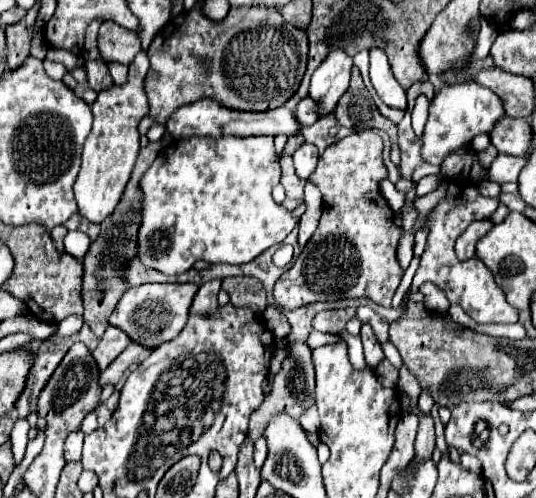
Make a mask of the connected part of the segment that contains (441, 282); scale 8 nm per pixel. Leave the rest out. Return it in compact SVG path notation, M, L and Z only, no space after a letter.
M448 180L446 196L430 210L430 214L422 222L422 228L428 230L428 238L426 238L426 250L420 258L420 266L412 282L412 290L418 290L422 282L430 280L448 296L452 304L460 304L464 312L478 324L518 322L518 310L506 304L506 298L502 296L502 290L496 286L492 272L478 258L458 262L458 258L454 256L454 242L468 228L468 224L474 220L488 218L496 208L498 208L498 198L482 196L474 182Z

